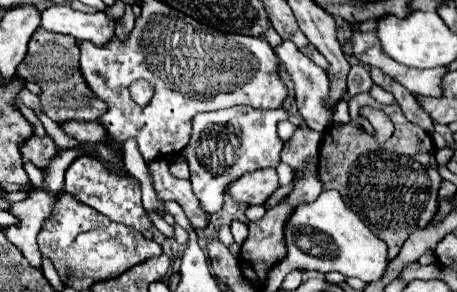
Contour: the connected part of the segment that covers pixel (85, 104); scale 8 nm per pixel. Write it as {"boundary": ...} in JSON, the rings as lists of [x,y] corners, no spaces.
{"boundary":[[[38,28],[28,44],[28,56],[18,64],[16,72],[20,78],[26,78],[26,82],[38,82],[42,88],[42,106],[48,118],[54,122],[62,120],[96,120],[98,114],[106,110],[106,104],[98,102],[98,98],[86,88],[86,82],[82,82],[82,74],[78,72],[78,42],[74,36],[64,34],[52,34],[42,28]]]}

